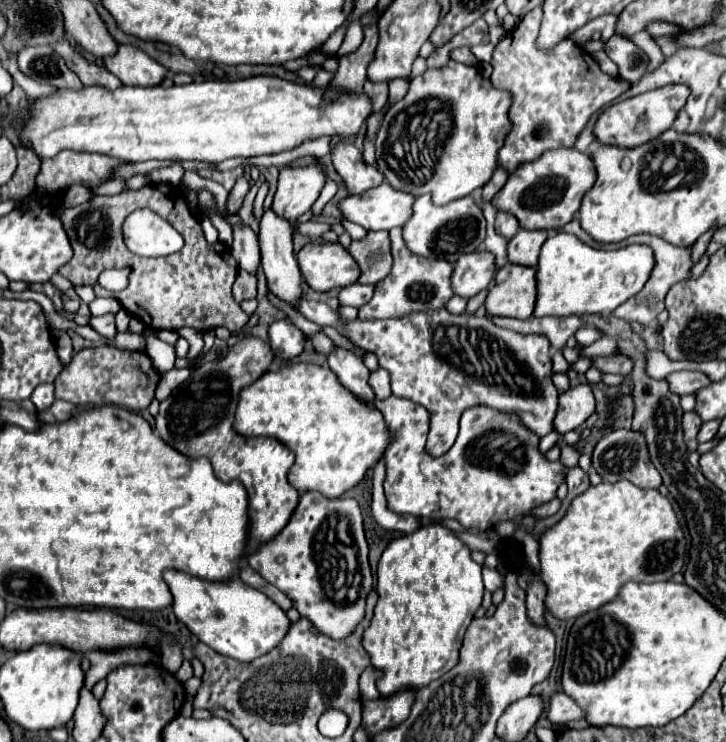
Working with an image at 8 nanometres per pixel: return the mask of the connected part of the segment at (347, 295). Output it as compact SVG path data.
M355 283L353 287L345 287L339 293L339 305L351 305L351 307L361 307L373 297L373 287L371 285L361 285Z

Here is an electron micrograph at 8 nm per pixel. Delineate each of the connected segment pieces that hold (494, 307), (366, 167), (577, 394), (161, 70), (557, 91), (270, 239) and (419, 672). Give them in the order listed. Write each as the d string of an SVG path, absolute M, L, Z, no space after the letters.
M507 263L501 267L485 299L487 317L529 319L535 305L535 269Z
M339 141L335 145L333 165L337 173L343 177L347 191L353 195L377 187L383 181L383 175L377 171L377 167L365 163L363 153L349 141Z
M587 383L575 385L559 395L559 411L555 417L555 431L567 433L583 425L595 413L595 397Z
M119 45L117 53L105 59L105 67L125 85L137 87L157 87L169 75L167 67L131 45Z
M535 7L515 29L505 33L493 51L491 83L511 93L513 99L509 109L511 131L499 151L499 165L509 173L517 169L517 165L533 161L549 149L573 147L589 117L631 87L631 83L619 77L605 75L595 59L573 41L559 41L551 51L537 49L535 37L539 35L539 25L541 7Z
M265 209L265 215L259 225L259 249L261 249L261 267L265 271L271 293L293 305L301 297L301 271L293 255L293 223L279 217L273 209Z
M441 523L425 525L419 531L401 535L387 545L377 567L379 601L375 605L373 621L363 635L363 647L369 651L371 663L383 671L377 679L377 689L383 697L407 687L421 689L457 663L463 635L481 605L483 589L481 565L471 559L471 549Z

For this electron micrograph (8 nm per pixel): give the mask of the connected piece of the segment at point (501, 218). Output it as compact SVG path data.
M497 213L495 229L497 229L497 233L501 233L501 237L511 239L519 231L519 223L515 221L515 217L509 217L507 213Z

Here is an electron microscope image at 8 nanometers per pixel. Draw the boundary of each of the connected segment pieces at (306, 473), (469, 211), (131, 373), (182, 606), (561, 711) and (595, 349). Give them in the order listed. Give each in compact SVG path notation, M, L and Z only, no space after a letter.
M289 363L277 371L267 371L253 385L241 389L235 429L245 437L265 435L285 443L295 453L295 465L289 471L289 483L297 491L319 491L329 499L341 497L359 481L363 481L367 471L375 469L375 465L383 459L395 437L375 405L355 397L347 387L341 385L329 367L311 363Z
M421 195L413 203L413 213L403 225L403 239L411 253L421 257L445 259L455 263L463 253L473 253L485 239L485 217L473 197L461 197L449 205L437 207L429 195Z
M97 345L97 347L87 347L73 355L73 361L59 373L55 381L55 397L69 401L77 407L119 405L129 411L143 411L153 401L159 379L161 377L147 353Z
M165 571L163 577L173 593L173 611L177 619L185 623L201 643L221 655L249 663L275 649L289 631L291 621L281 607L243 581L215 583L181 571Z
M563 691L555 693L549 701L549 713L547 713L549 721L559 725L559 723L569 723L569 721L577 721L585 717L585 711L581 711L581 707L577 705L577 701L569 695L565 695Z
M603 336L591 346L584 347L579 356L580 357L600 357L600 356L613 356L617 354L617 343L615 340L607 336Z

